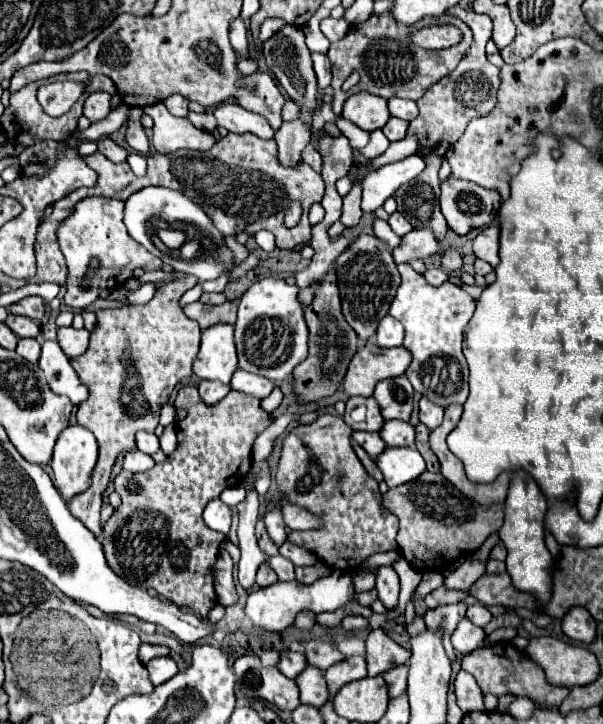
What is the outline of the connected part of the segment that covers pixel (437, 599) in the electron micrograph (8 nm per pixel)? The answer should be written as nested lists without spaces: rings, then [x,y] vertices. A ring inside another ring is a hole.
[[[439,586],[437,590],[433,590],[433,592],[429,592],[429,594],[425,596],[425,604],[427,604],[429,608],[437,608],[437,606],[441,606],[441,604],[457,604],[457,602],[461,602],[467,594],[469,594],[469,592],[455,592],[455,590],[445,590],[445,586]]]

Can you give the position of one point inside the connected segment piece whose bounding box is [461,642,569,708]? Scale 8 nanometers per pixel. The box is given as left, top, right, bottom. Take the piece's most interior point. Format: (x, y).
(501, 669)

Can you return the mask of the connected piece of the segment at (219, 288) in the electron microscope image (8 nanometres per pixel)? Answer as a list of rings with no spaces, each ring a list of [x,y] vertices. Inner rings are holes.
[[[223,274],[216,280],[198,282],[198,285],[202,287],[204,292],[222,293],[228,281],[229,281],[228,276],[226,274]]]

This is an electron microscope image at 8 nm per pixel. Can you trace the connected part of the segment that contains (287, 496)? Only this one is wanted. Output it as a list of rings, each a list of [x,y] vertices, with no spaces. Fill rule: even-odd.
[[[319,414],[315,422],[295,426],[283,440],[283,450],[277,466],[277,492],[283,504],[297,504],[321,520],[321,526],[315,530],[291,530],[287,540],[297,544],[309,552],[313,552],[319,560],[325,560],[331,568],[339,570],[355,570],[367,556],[375,552],[395,550],[395,537],[399,521],[381,504],[381,492],[377,480],[373,480],[367,472],[363,474],[363,464],[351,448],[351,426],[341,416],[335,414]]]

